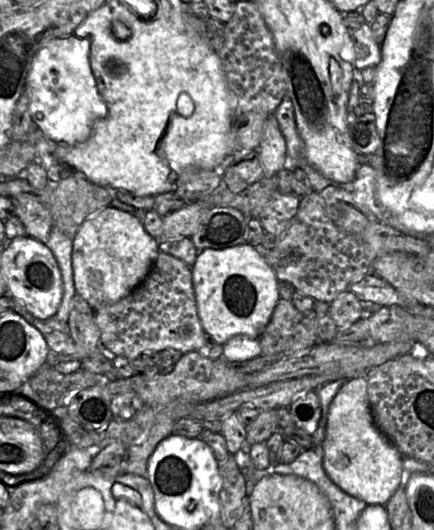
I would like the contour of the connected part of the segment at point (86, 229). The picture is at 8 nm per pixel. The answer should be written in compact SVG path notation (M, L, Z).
M111 205L99 210L82 223L73 239L72 267L76 294L94 311L122 300L145 280L159 252L159 242L145 230L139 218Z

